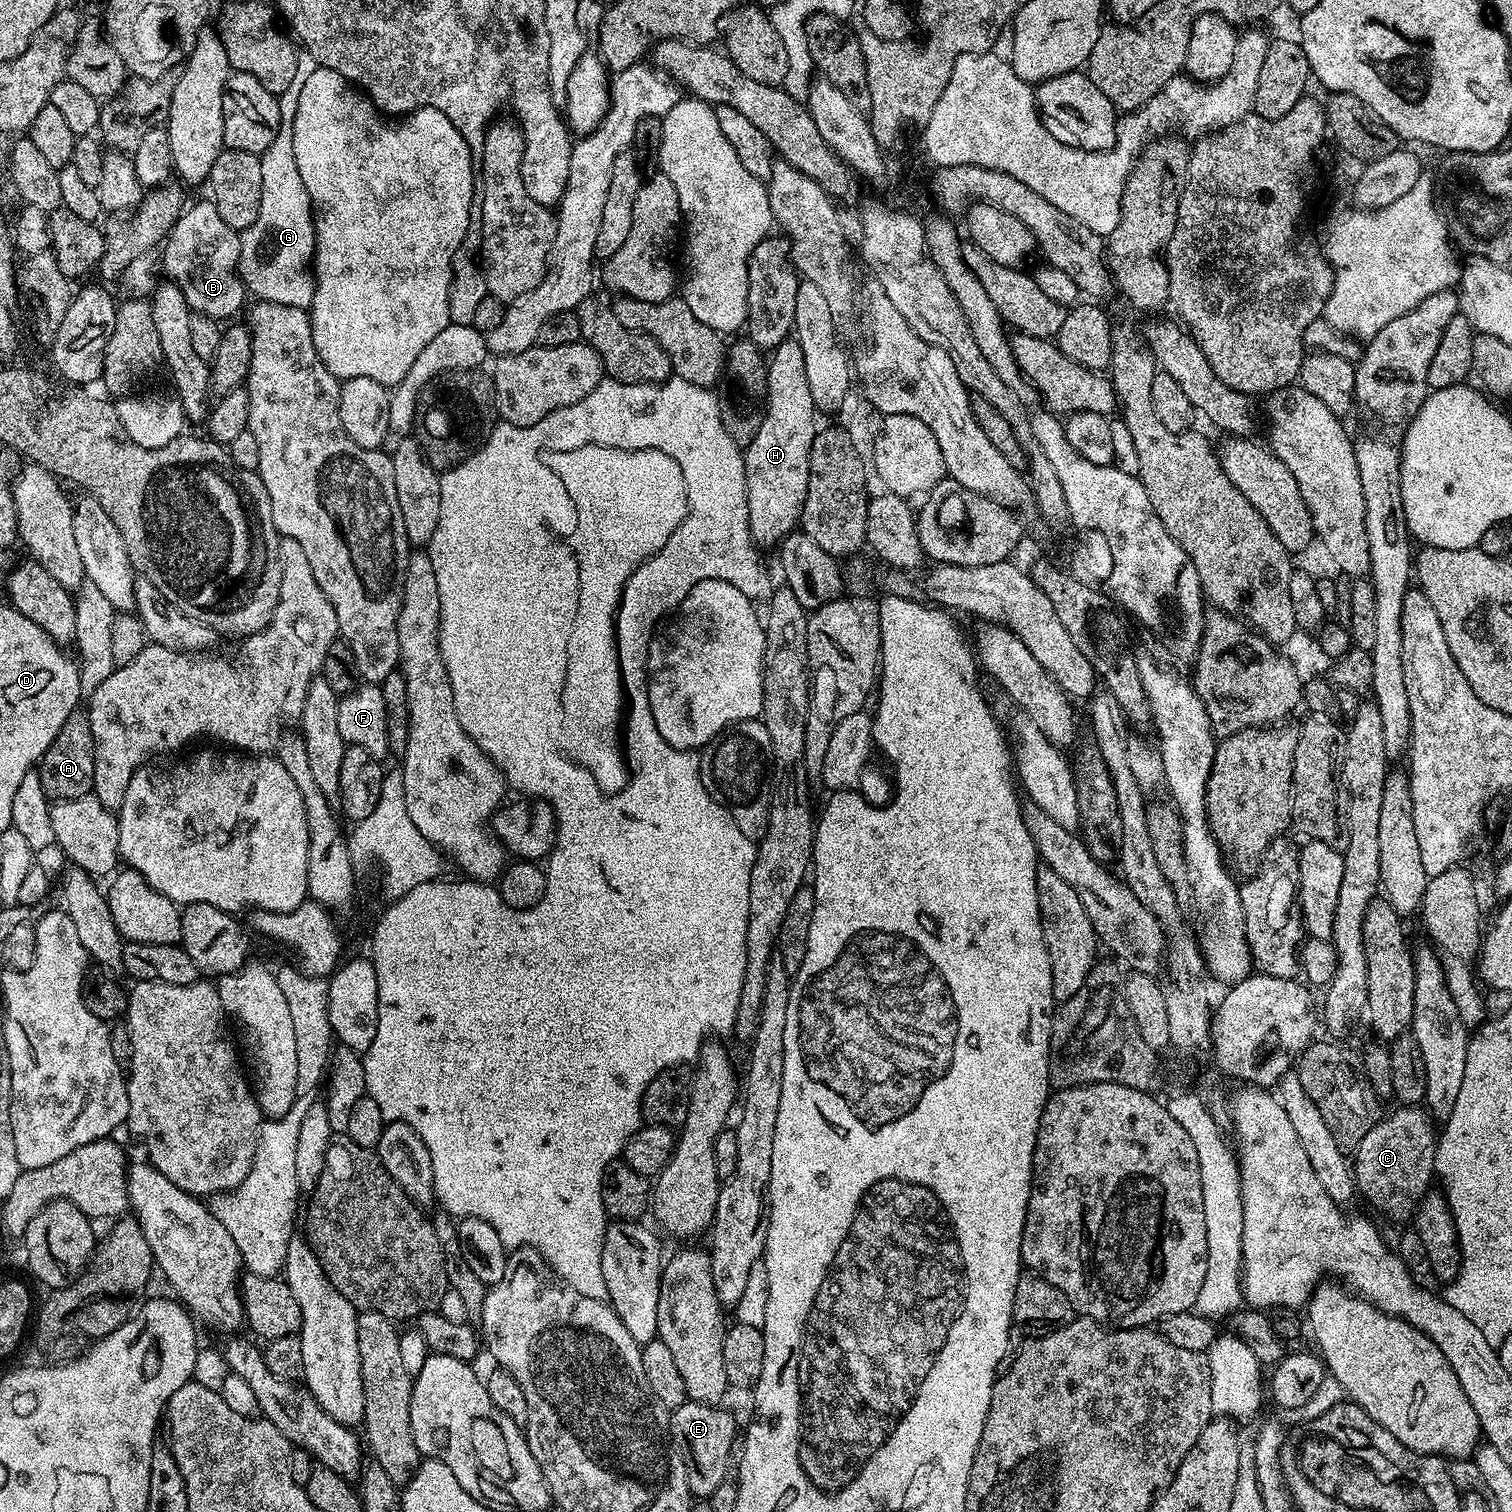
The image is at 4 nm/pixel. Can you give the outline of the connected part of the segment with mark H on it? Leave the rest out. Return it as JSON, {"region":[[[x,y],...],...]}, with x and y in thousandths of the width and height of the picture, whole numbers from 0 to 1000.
{"region":[[[526,224],[518,225],[510,231],[507,242],[508,261],[504,282],[491,297],[496,353],[501,361],[513,360],[528,347],[536,317],[536,295],[541,284],[541,272],[533,253],[528,226]]]}

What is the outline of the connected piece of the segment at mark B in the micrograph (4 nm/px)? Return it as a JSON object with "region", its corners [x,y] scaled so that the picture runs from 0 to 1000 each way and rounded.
{"region":[[[140,132],[122,137],[107,162],[108,167],[110,185],[116,188],[128,207],[151,213],[159,203],[162,203],[163,191],[159,185],[159,153],[147,147]]]}

